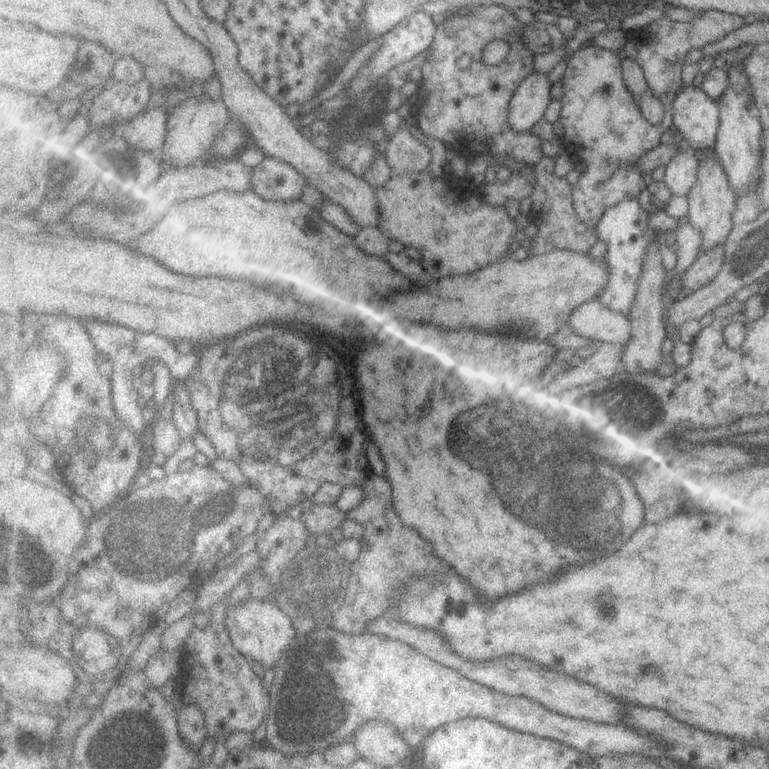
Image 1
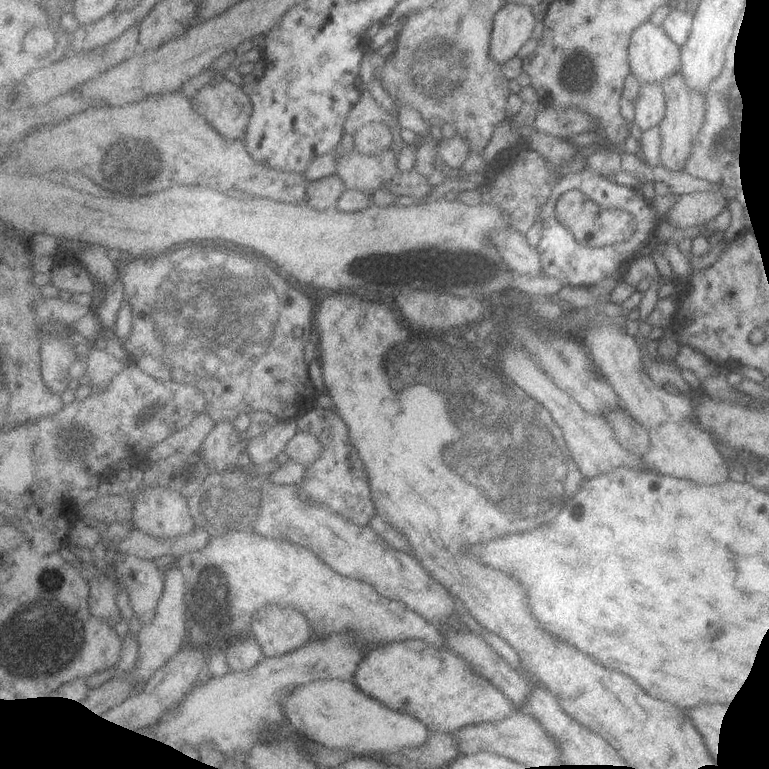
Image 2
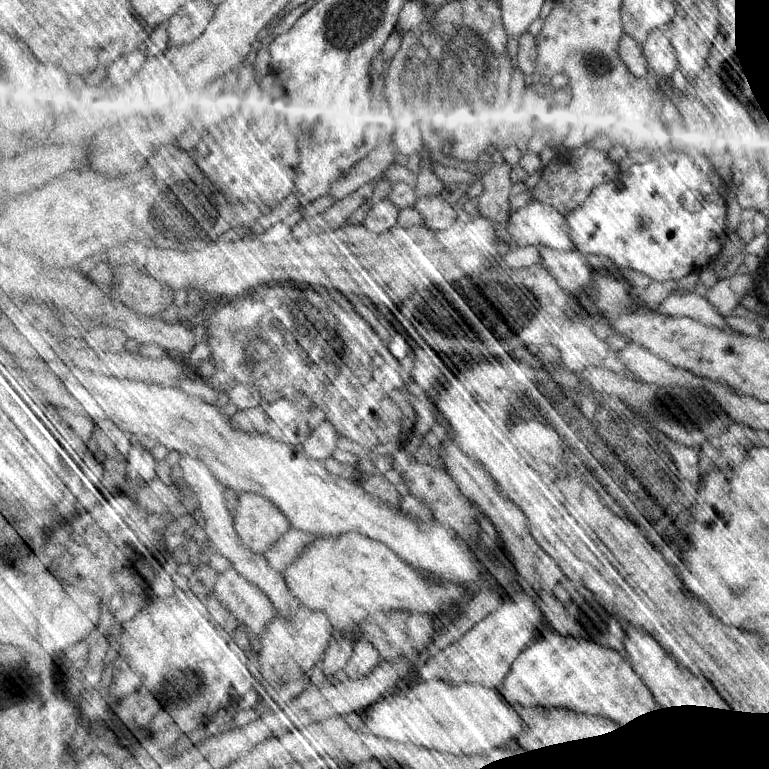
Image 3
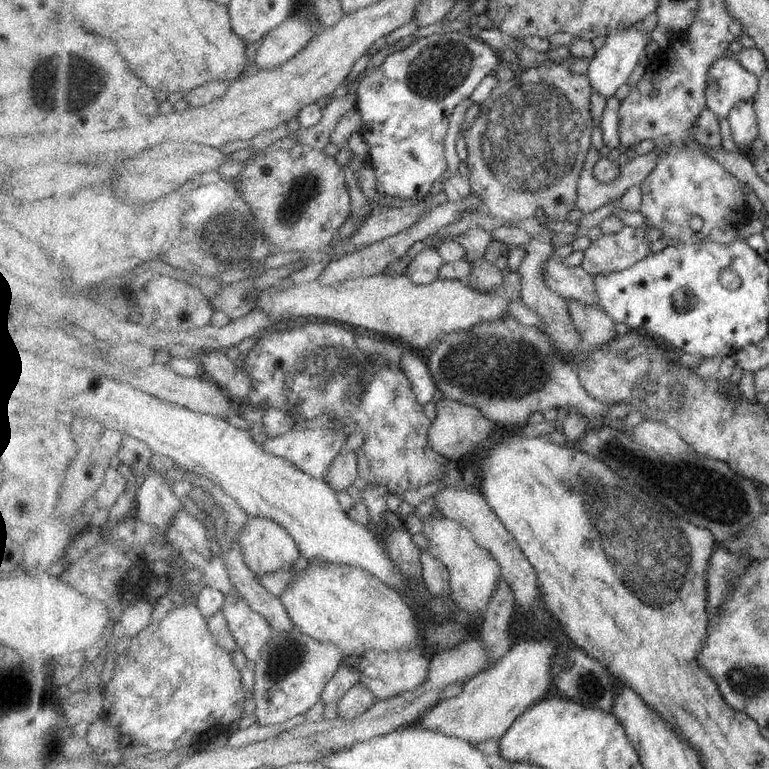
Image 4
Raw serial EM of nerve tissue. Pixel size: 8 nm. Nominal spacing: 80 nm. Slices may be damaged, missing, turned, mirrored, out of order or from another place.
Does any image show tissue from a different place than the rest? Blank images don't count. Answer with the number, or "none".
none

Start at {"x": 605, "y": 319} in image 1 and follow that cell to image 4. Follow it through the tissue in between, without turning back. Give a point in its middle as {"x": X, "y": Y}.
{"x": 573, "y": 283}

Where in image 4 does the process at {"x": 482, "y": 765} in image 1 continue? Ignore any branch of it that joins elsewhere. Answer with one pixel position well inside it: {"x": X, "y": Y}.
{"x": 588, "y": 748}

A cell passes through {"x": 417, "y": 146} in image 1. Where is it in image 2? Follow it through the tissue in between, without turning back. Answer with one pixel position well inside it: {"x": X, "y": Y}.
{"x": 368, "y": 110}

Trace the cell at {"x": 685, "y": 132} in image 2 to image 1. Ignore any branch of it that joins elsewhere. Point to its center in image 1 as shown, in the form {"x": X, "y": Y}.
{"x": 713, "y": 202}

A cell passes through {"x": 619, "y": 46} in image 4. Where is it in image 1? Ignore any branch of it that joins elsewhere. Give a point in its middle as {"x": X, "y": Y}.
{"x": 532, "y": 101}

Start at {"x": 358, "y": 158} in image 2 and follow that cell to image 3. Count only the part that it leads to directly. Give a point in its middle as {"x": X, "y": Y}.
{"x": 440, "y": 215}

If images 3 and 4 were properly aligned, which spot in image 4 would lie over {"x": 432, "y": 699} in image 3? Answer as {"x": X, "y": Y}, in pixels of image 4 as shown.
{"x": 419, "y": 750}

